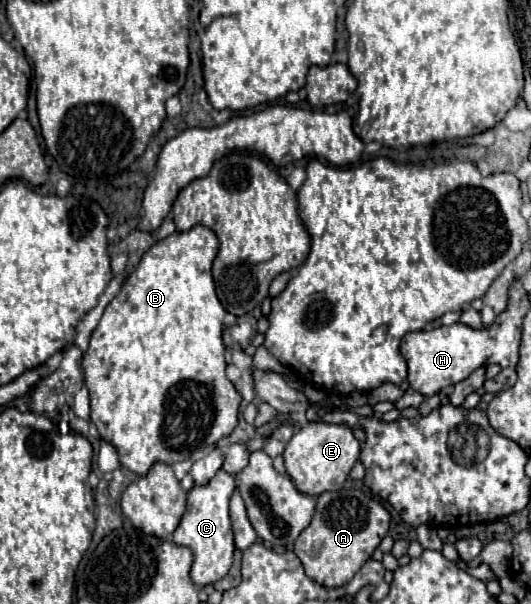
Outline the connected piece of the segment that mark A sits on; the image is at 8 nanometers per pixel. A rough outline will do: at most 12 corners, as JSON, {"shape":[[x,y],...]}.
{"shape":[[367,491],[321,493],[297,537],[305,573],[345,585],[389,529]]}

